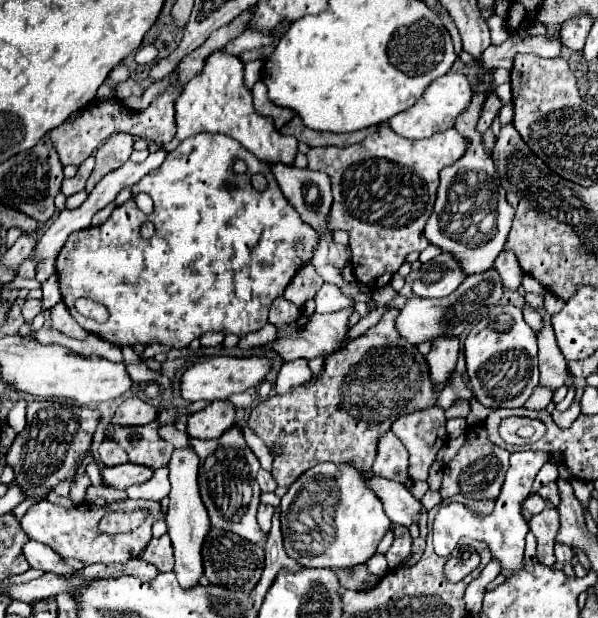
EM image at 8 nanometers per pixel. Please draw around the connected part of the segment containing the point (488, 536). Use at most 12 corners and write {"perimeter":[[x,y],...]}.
{"perimeter":[[514,452],[492,514],[440,508],[434,550],[486,542],[504,570],[522,568],[528,522],[520,502],[550,456]]}

